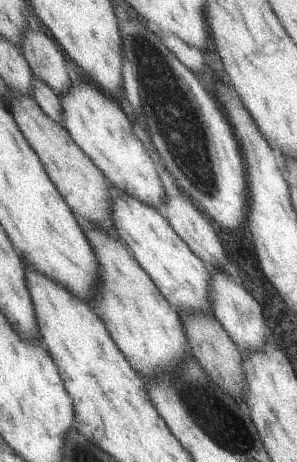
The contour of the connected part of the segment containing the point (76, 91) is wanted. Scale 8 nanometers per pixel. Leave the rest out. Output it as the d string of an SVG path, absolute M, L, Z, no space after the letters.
M84 80L70 84L59 95L59 100L63 126L74 143L104 174L109 185L160 209L166 197L164 185L140 139L132 132L130 119L124 115L118 103L94 83Z

